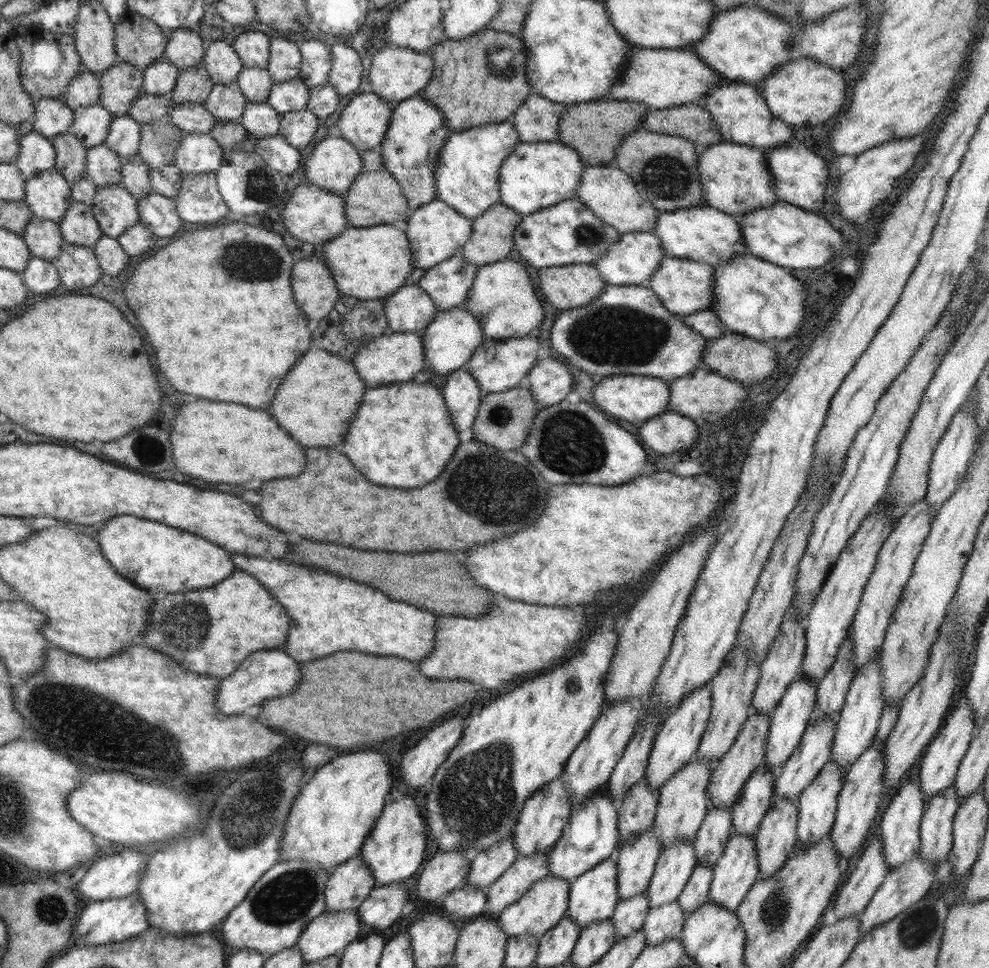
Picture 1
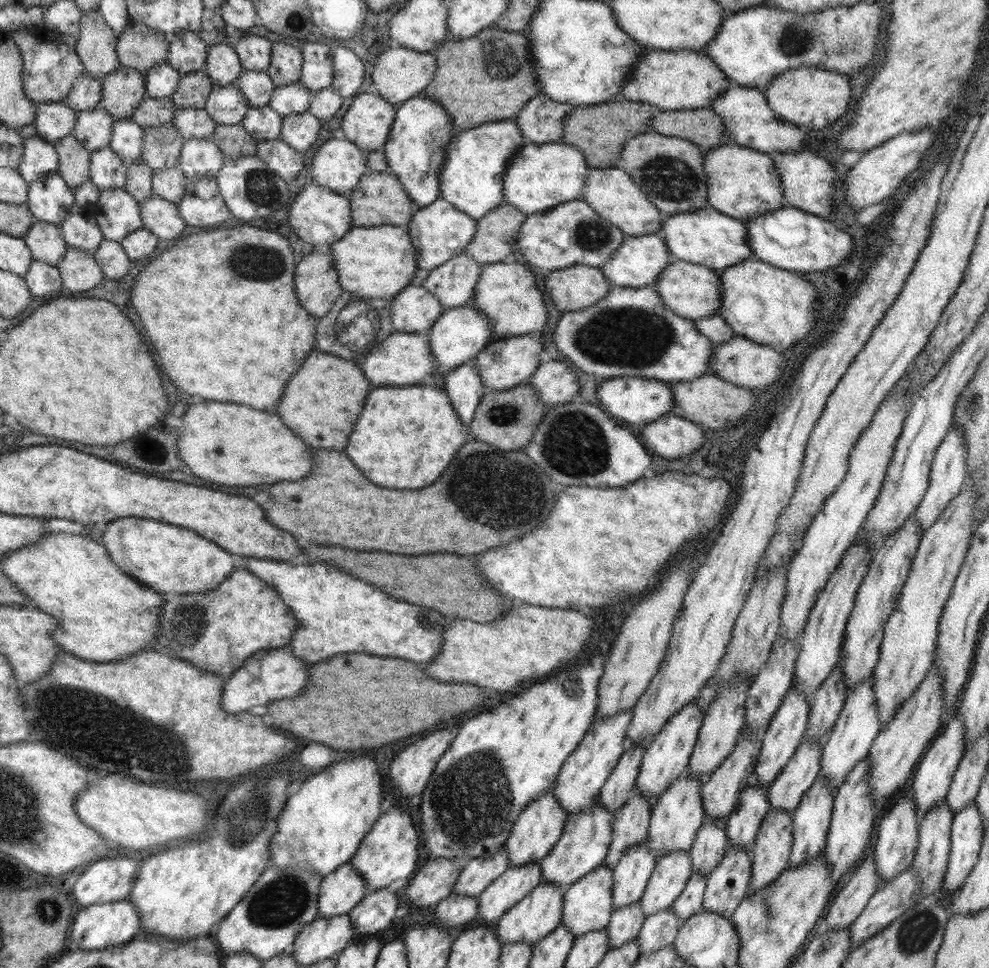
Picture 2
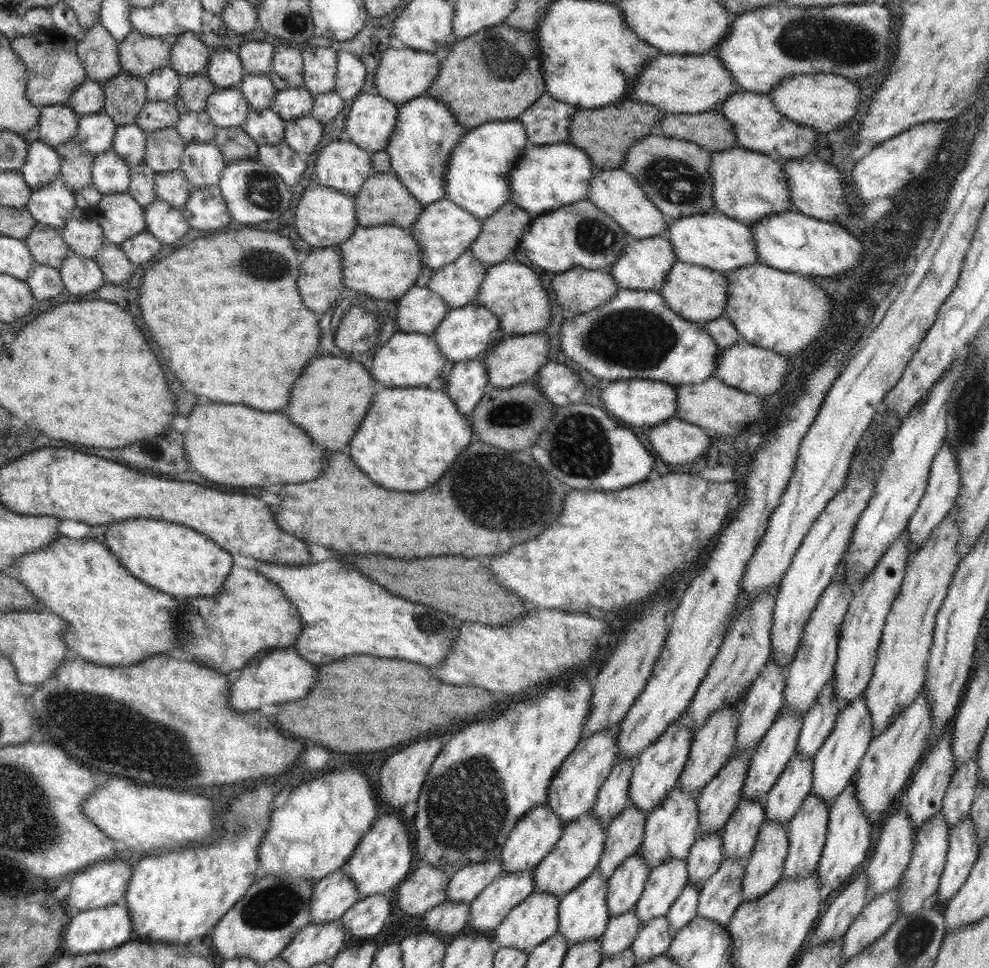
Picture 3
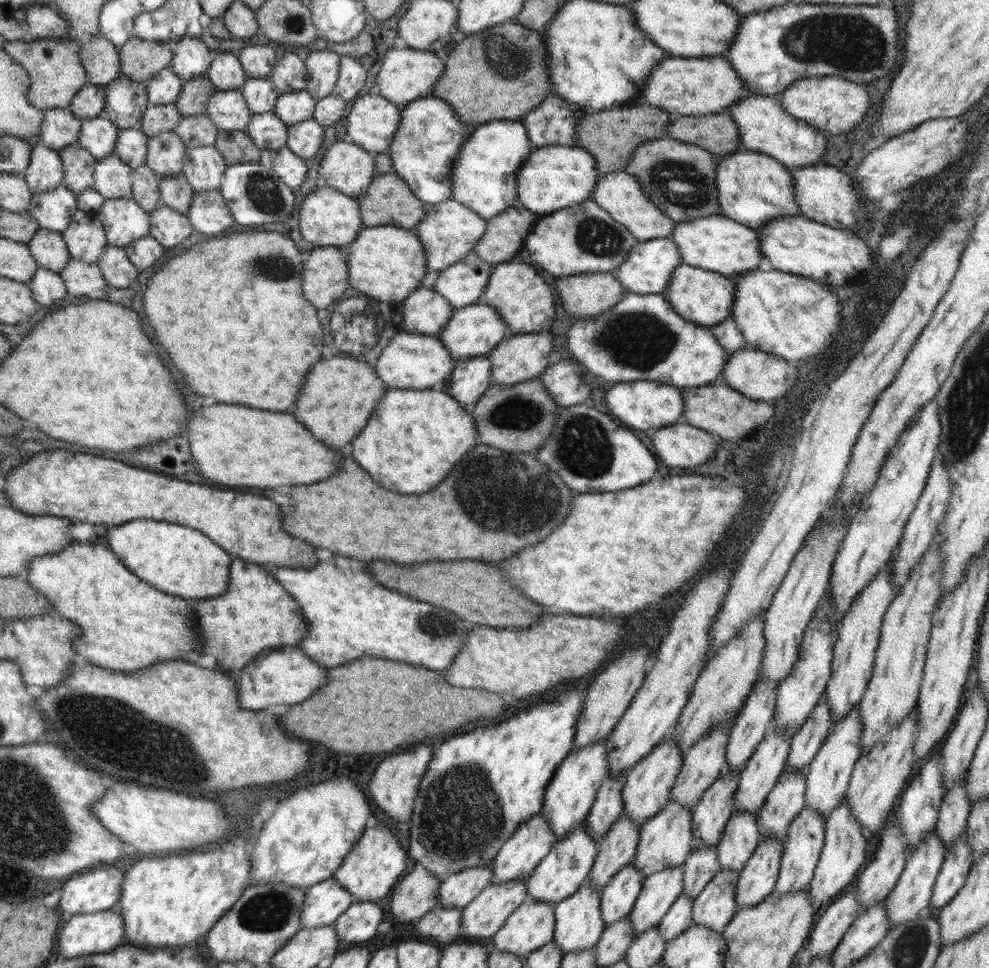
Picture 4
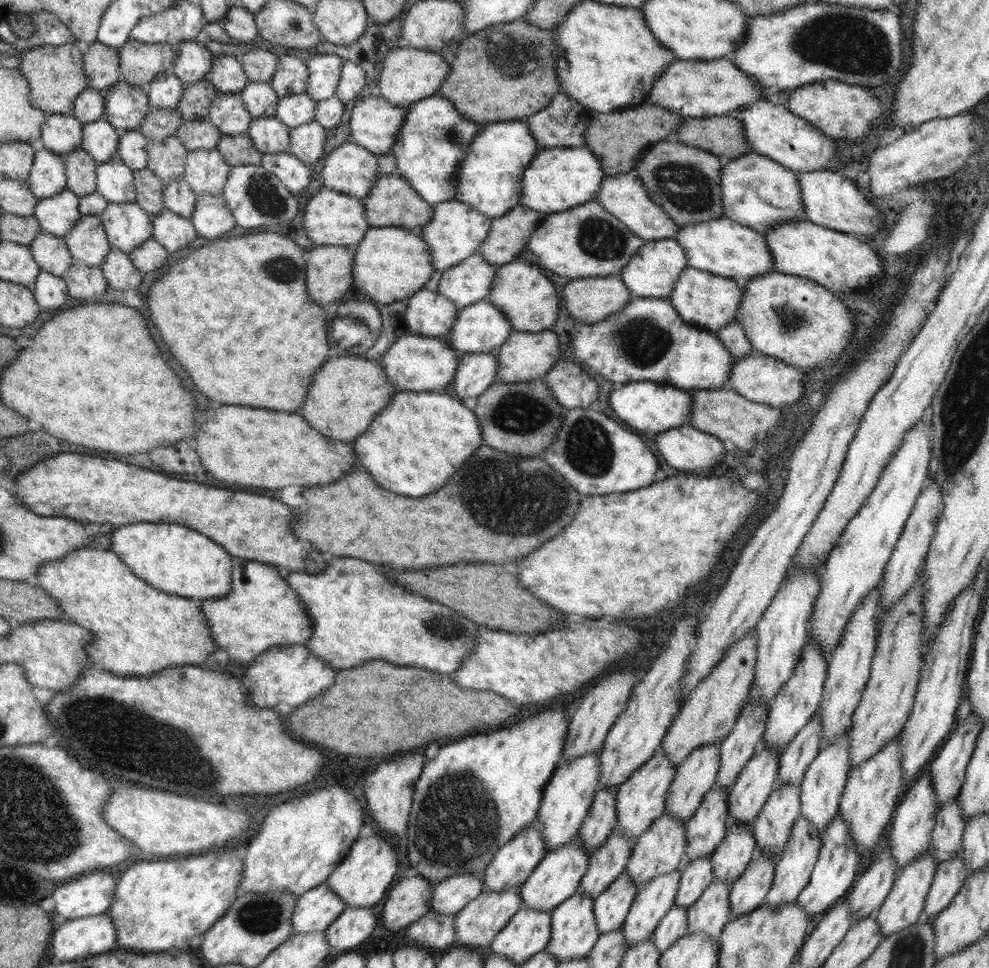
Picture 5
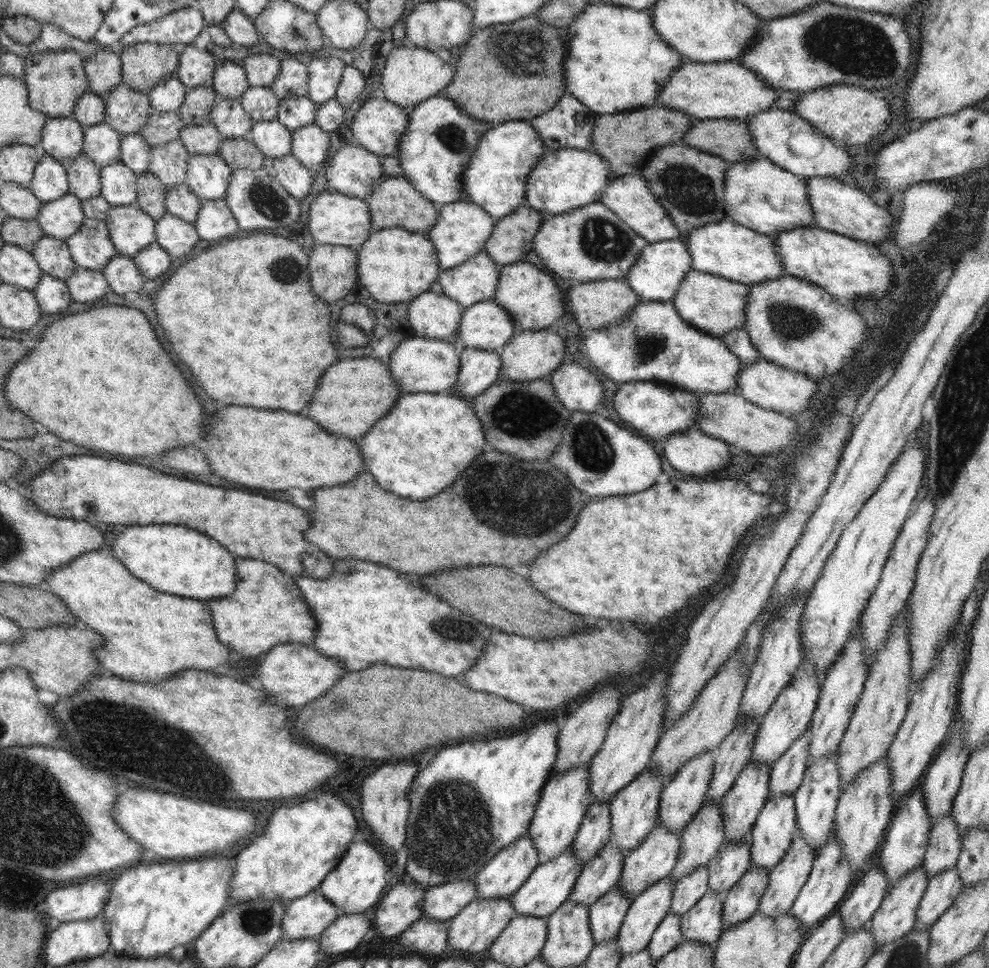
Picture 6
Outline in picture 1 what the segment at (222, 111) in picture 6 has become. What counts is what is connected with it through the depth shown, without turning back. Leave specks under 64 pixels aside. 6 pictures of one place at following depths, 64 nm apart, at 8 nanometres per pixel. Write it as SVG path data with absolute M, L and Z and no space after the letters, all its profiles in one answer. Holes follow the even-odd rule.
M234 81L230 84L215 84L202 105L215 120L239 121L246 103L240 87Z

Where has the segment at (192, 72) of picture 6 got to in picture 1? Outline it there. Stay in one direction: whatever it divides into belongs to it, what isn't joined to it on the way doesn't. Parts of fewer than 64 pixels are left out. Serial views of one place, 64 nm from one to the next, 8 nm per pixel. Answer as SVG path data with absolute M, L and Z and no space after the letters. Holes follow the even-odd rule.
M178 27L168 39L164 59L180 71L199 66L203 62L207 42L189 27Z

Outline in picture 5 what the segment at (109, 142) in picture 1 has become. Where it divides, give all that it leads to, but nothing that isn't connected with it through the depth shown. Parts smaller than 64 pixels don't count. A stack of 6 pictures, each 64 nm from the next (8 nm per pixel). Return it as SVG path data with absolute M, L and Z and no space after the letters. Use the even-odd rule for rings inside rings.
M125 131L120 133L118 154L122 162L134 170L147 167L147 149L150 141L139 131Z

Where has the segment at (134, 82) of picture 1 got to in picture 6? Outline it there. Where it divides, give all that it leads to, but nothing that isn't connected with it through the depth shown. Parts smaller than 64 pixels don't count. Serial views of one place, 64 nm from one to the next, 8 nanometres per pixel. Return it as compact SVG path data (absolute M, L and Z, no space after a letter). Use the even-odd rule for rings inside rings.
M122 82L105 94L104 101L103 122L122 135L139 133L152 112L148 93Z

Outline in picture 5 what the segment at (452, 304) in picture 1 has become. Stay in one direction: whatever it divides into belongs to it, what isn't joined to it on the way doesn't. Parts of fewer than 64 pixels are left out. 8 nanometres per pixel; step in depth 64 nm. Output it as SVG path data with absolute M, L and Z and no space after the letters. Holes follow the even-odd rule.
M478 252L442 271L439 293L452 300L458 310L488 300L496 267Z

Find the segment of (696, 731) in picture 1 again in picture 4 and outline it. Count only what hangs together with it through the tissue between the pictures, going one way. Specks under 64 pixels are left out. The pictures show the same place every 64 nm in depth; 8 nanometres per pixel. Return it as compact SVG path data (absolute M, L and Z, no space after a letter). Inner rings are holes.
M665 740L655 746L640 762L624 774L624 790L622 790L622 801L624 801L623 814L636 825L642 828L646 820L652 819L660 813L664 806L671 800L672 786L676 783L677 774L683 763L683 750L679 748L677 740Z

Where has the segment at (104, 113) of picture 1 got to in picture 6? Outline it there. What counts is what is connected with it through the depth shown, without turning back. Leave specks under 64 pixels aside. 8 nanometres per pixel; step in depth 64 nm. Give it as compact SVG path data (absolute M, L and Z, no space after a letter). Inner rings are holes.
M106 123L84 126L83 147L81 152L88 155L98 167L110 166L121 158L122 134Z

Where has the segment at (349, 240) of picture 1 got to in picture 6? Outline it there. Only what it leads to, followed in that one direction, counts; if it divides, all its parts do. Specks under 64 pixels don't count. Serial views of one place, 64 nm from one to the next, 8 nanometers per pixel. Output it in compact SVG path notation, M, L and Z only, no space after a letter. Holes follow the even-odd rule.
M400 227L382 228L371 232L357 254L358 284L368 290L374 300L383 304L411 302L419 294L430 290L430 284L439 278L441 271L437 250L425 233L413 233Z

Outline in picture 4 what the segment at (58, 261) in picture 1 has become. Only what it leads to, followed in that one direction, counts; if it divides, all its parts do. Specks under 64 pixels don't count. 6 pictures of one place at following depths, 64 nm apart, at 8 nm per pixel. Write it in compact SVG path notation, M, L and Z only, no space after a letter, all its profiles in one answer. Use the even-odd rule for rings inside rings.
M71 258L60 276L72 296L94 296L108 285L94 262L88 264Z

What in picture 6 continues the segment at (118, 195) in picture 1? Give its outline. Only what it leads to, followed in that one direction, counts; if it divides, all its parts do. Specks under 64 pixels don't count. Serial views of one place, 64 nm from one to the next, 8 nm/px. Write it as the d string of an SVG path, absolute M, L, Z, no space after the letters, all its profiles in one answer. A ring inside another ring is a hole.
M136 204L112 206L103 221L107 224L109 237L114 243L117 254L133 259L140 250L150 246L156 240L155 220Z

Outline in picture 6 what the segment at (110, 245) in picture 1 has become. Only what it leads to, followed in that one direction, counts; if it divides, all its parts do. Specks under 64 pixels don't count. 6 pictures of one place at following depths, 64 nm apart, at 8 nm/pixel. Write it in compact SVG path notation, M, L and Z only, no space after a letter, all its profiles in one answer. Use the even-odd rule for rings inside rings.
M120 254L114 255L102 272L109 288L120 296L140 292L146 279L132 258Z

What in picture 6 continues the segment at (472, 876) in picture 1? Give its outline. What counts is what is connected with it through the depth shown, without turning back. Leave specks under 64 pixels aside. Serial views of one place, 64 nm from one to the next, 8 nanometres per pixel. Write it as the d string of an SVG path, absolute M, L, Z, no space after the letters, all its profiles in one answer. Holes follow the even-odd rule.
M474 879L447 882L440 886L429 887L421 904L421 912L424 912L426 919L450 920L476 898Z

